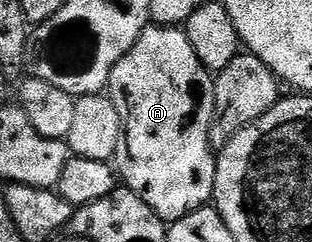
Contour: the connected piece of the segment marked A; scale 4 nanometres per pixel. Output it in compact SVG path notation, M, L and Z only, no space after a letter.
M147 25L136 45L112 69L108 94L122 122L122 141L113 158L117 178L167 224L207 206L214 198L218 168L215 152L208 141L214 108L214 81L211 72L196 57L185 30Z

